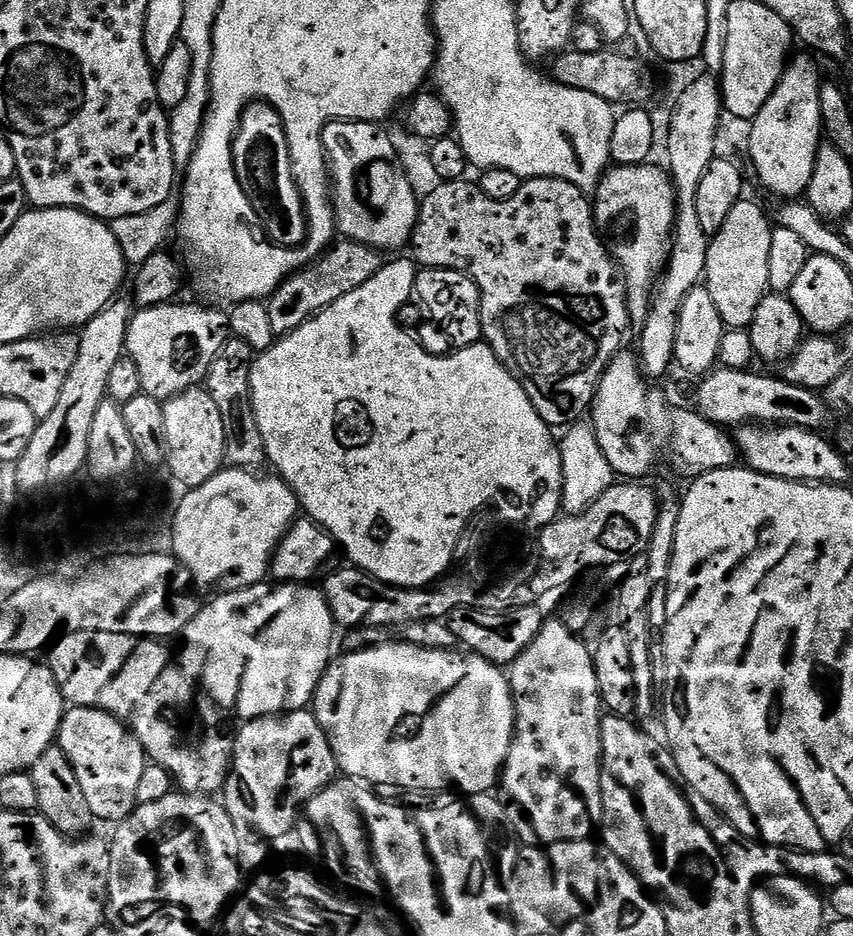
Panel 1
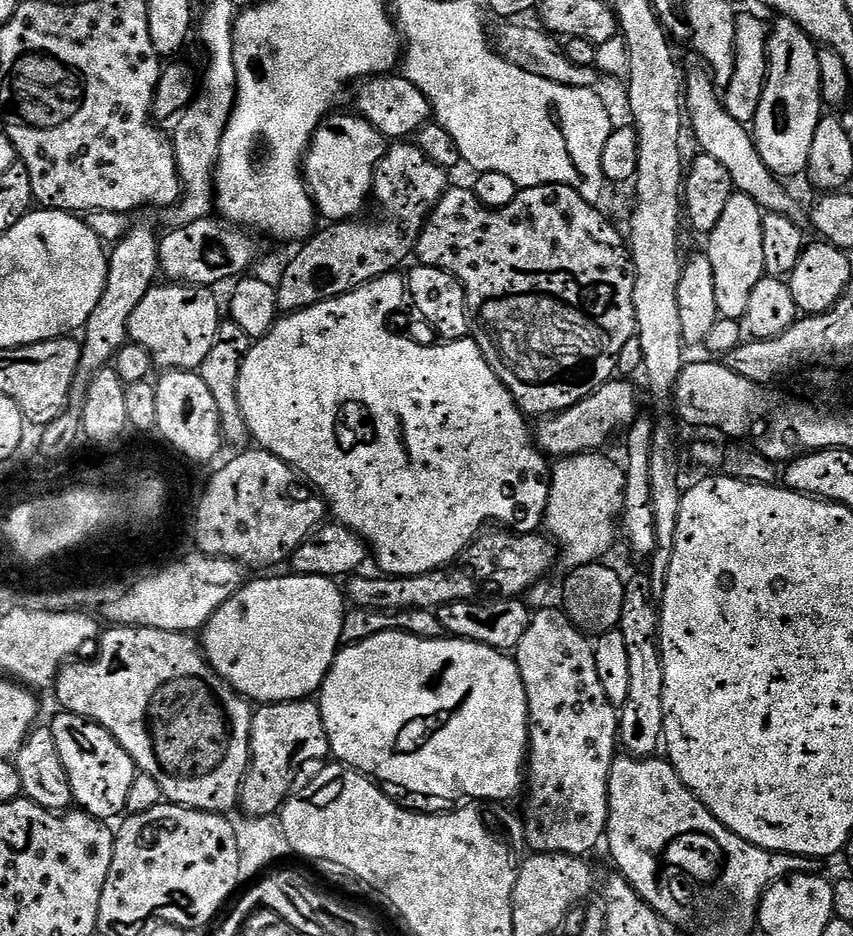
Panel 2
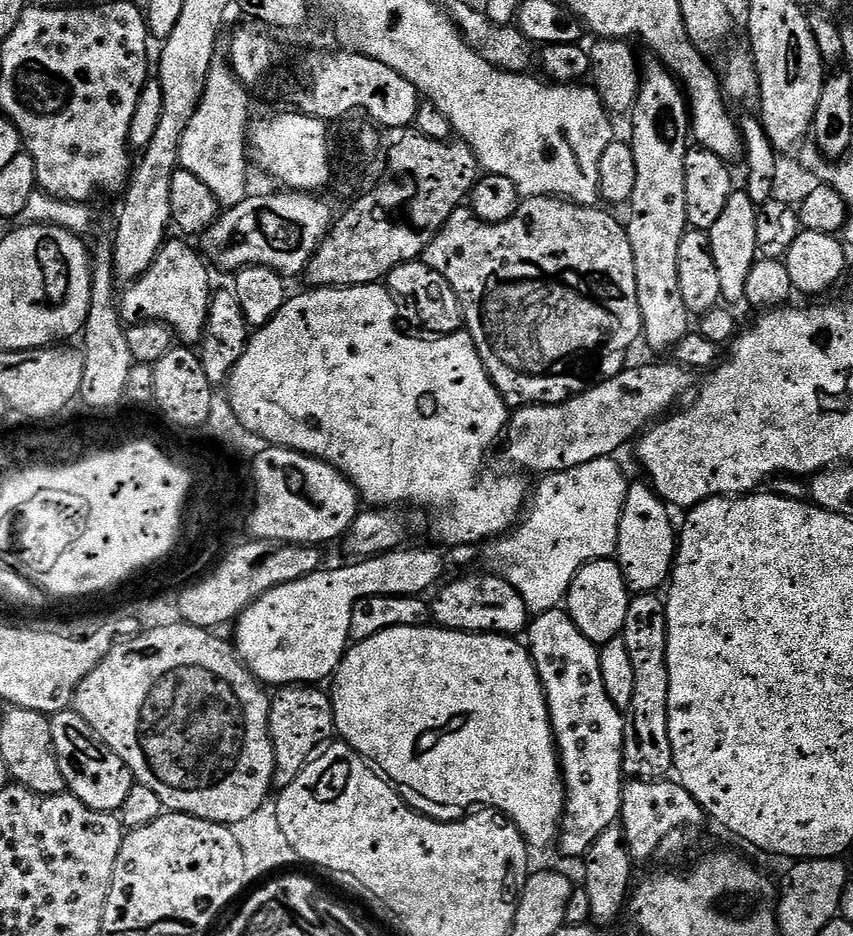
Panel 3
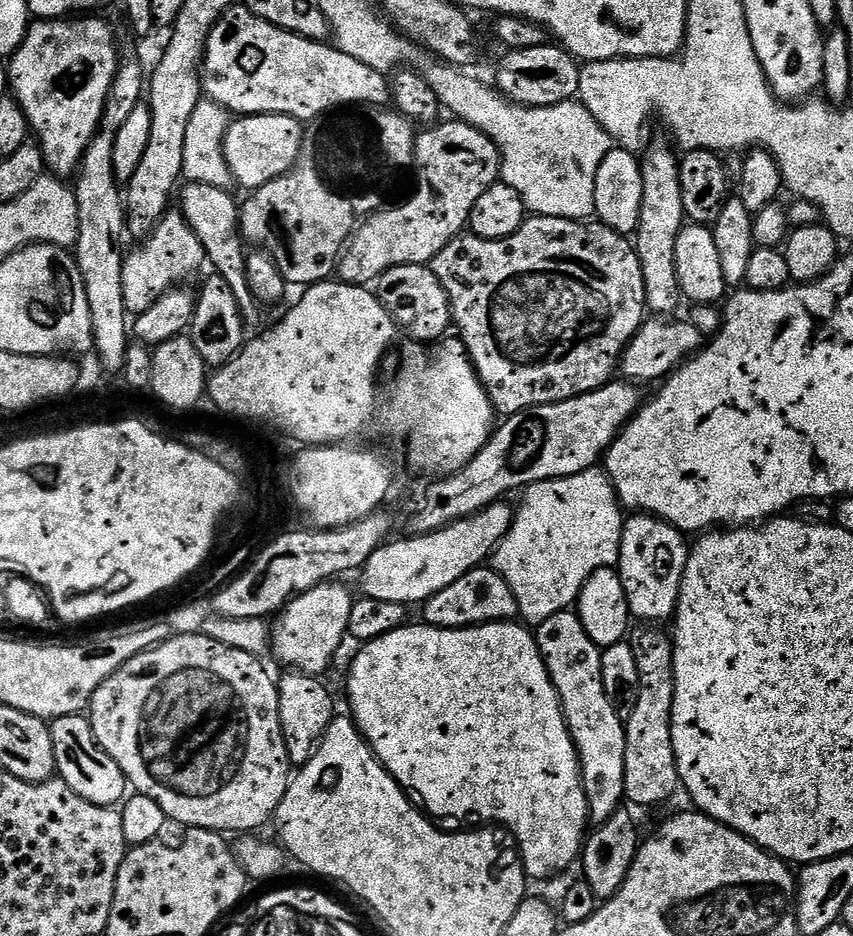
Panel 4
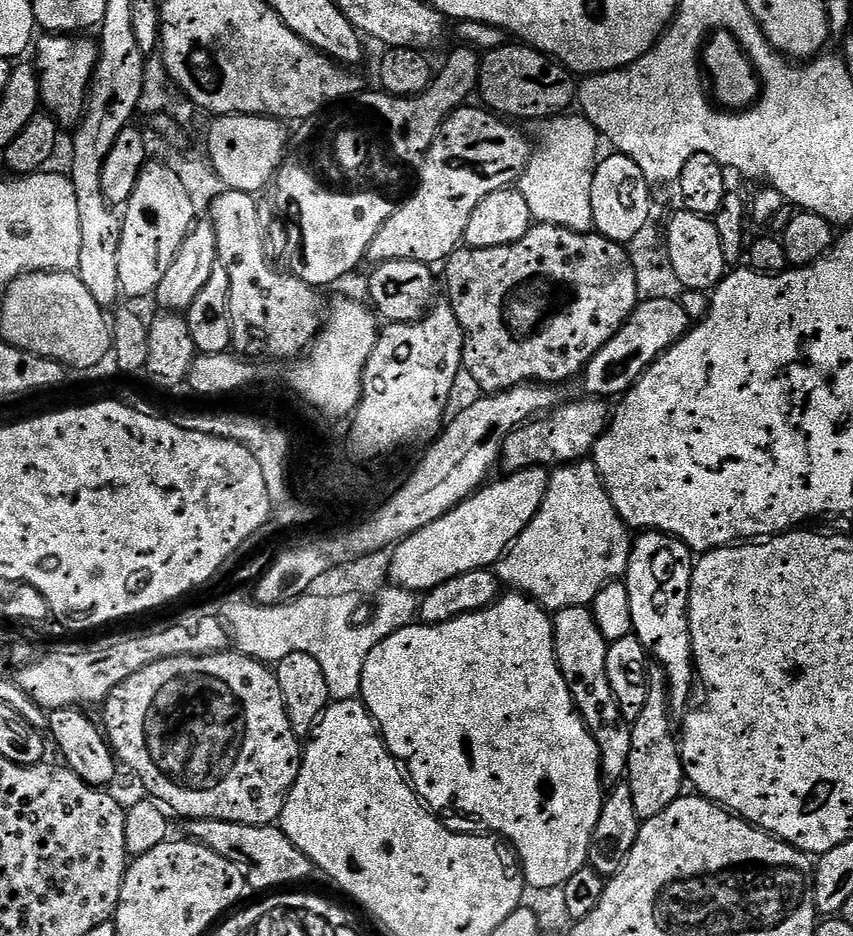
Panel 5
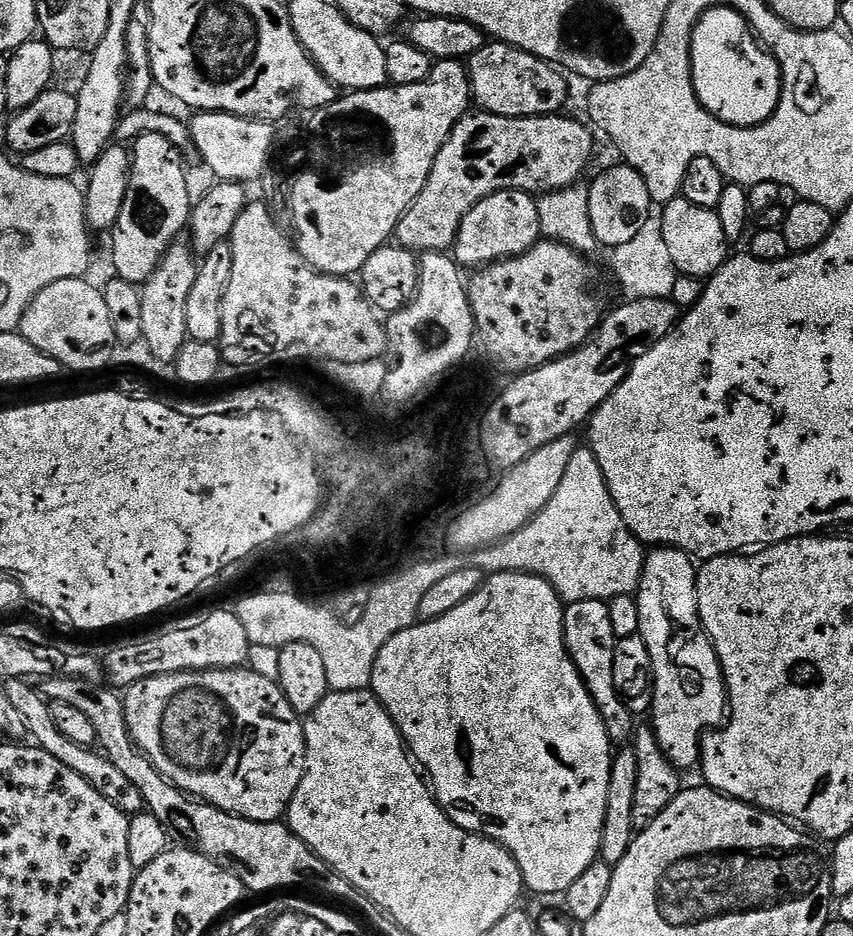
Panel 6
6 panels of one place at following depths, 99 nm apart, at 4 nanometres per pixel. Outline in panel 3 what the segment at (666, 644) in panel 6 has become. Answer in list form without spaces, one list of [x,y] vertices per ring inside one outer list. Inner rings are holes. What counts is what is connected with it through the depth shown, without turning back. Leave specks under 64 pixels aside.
[[[629,483],[622,518],[618,522],[618,546],[614,559],[633,593],[659,593],[669,583],[678,543],[678,528],[672,525],[671,514],[669,505],[660,499],[651,484]]]

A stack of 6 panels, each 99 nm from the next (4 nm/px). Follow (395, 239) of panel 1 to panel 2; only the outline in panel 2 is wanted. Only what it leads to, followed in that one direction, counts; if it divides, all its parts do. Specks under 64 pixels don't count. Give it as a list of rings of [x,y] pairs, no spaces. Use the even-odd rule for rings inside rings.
[[[351,114],[352,116],[329,115],[318,130],[312,135],[312,142],[308,145],[308,154],[304,158],[304,183],[308,185],[312,193],[312,203],[325,221],[339,222],[350,220],[361,215],[360,211],[367,206],[372,196],[372,177],[376,175],[376,166],[381,158],[387,154],[390,147],[389,141],[370,122],[366,122],[363,116]]]

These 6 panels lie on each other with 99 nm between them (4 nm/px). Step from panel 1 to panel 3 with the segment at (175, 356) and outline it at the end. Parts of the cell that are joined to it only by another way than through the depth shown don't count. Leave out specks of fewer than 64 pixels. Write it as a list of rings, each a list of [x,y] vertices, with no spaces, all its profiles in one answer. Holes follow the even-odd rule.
[[[169,239],[154,258],[150,270],[131,281],[119,297],[120,319],[125,322],[155,322],[172,329],[185,345],[196,346],[204,338],[208,321],[208,303],[214,285],[208,277],[209,265],[184,240]]]

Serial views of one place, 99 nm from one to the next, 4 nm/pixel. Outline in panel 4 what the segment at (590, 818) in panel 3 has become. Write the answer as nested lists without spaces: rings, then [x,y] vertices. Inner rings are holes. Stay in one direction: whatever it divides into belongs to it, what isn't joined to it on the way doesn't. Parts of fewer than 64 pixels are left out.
[[[575,611],[559,612],[554,618],[546,618],[535,629],[536,641],[540,647],[542,658],[546,662],[546,670],[554,682],[560,695],[560,705],[576,743],[576,751],[580,753],[580,773],[584,775],[584,793],[588,799],[588,811],[596,824],[606,822],[610,814],[614,814],[625,803],[624,771],[626,770],[626,724],[616,707],[606,694],[606,686],[602,686],[602,648],[591,640],[590,634],[583,628],[583,623]]]

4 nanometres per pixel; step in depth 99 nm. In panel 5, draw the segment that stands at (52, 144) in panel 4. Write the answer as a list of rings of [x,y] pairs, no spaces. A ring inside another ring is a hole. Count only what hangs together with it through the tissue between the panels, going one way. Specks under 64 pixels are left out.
[[[44,34],[39,37],[34,48],[34,67],[40,80],[40,99],[43,107],[61,126],[79,124],[80,117],[84,115],[84,106],[88,103],[88,90],[92,86],[92,75],[100,50],[95,39],[87,40],[86,37],[84,34]]]

